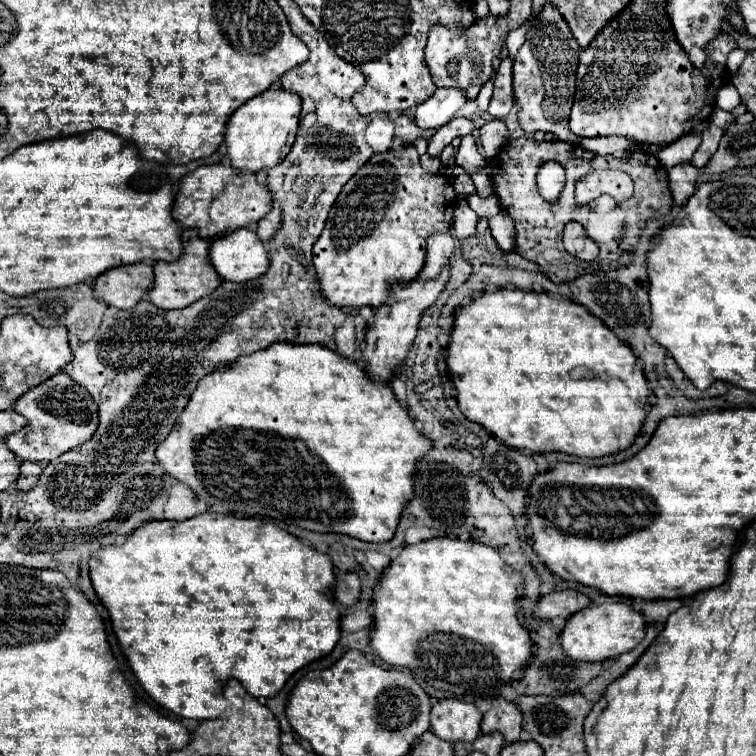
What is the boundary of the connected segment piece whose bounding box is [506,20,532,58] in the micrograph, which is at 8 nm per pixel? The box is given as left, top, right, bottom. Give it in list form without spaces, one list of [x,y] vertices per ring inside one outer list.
[[[528,20],[524,26],[516,28],[516,30],[510,30],[508,34],[508,40],[506,40],[506,48],[508,48],[508,58],[514,58],[518,48],[524,44],[524,36],[528,32],[528,24],[532,24],[532,20]]]

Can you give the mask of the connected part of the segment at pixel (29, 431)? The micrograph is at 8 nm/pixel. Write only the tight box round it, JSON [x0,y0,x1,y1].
[6,370,98,464]

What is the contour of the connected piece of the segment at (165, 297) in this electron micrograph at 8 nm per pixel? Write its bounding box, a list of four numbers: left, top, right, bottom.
[148,236,222,310]

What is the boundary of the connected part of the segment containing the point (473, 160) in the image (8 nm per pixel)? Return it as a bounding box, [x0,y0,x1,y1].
[456,134,486,176]

